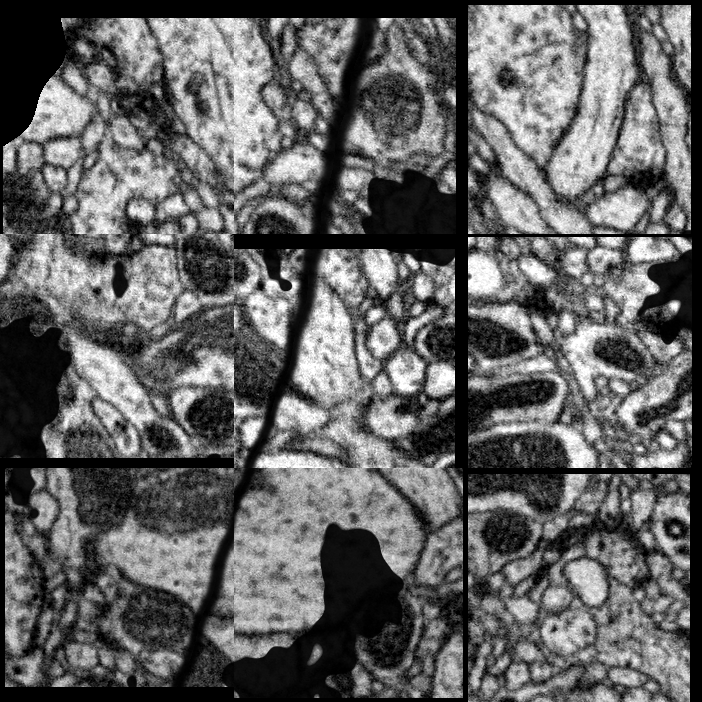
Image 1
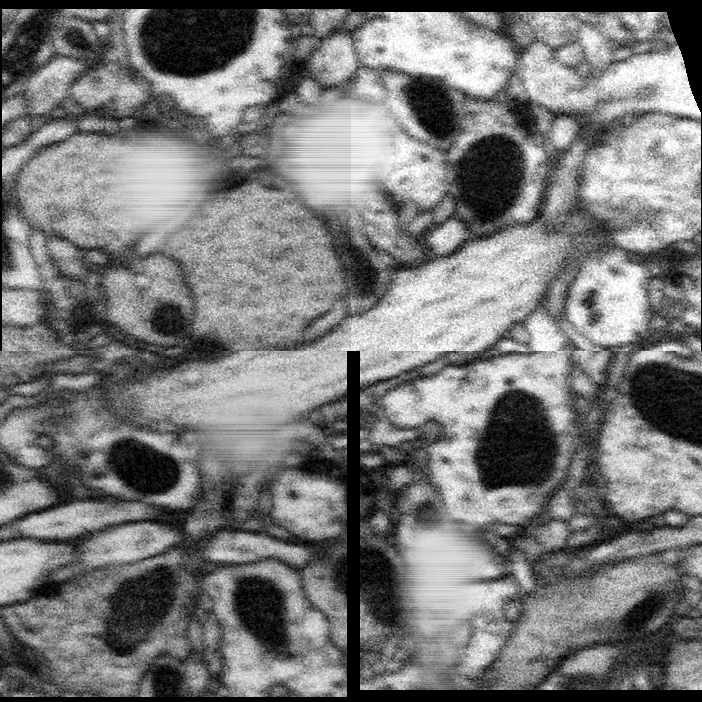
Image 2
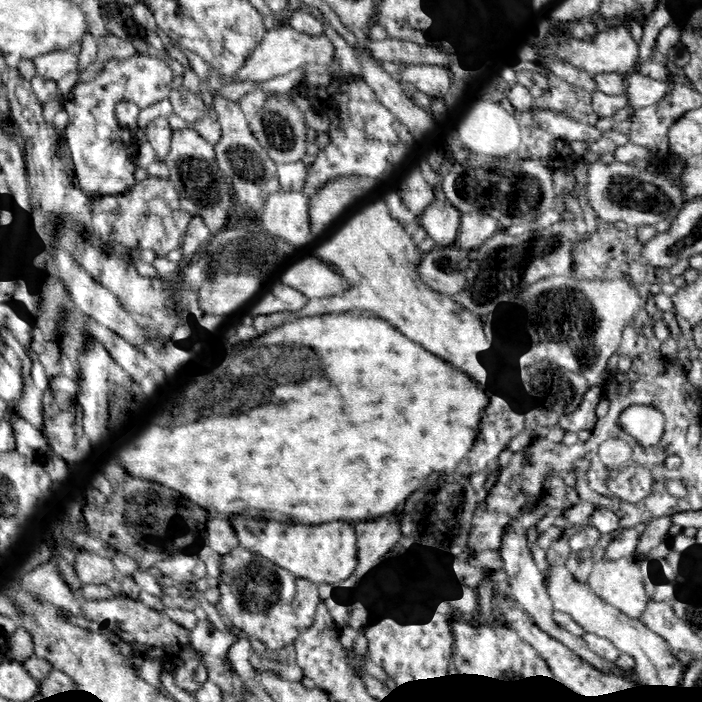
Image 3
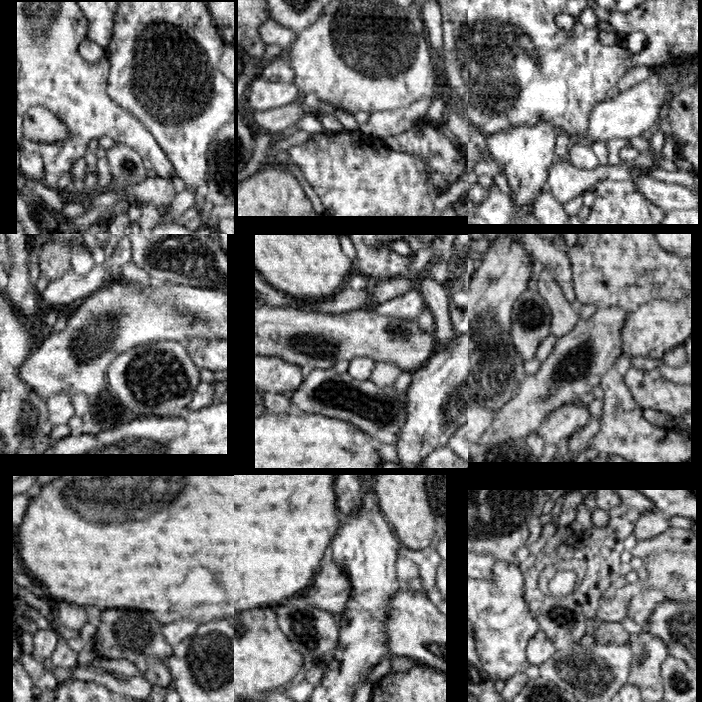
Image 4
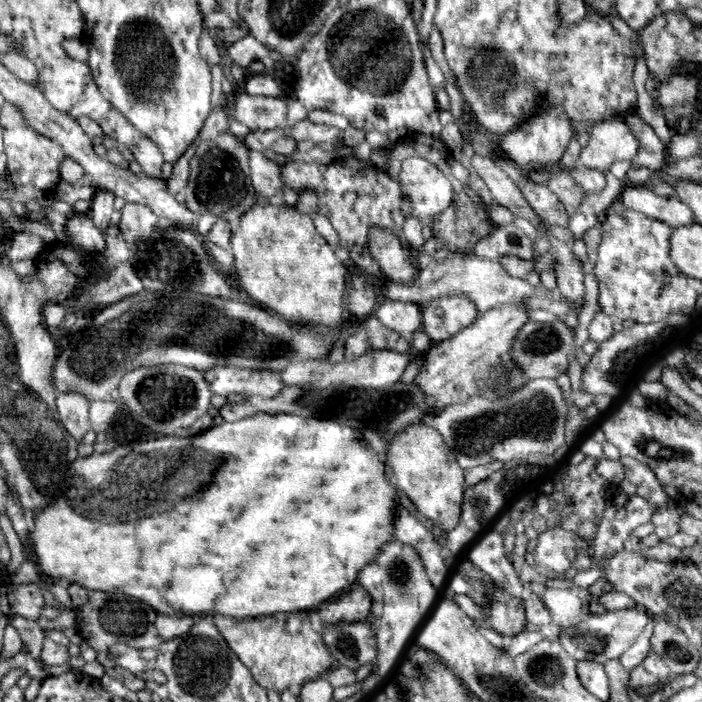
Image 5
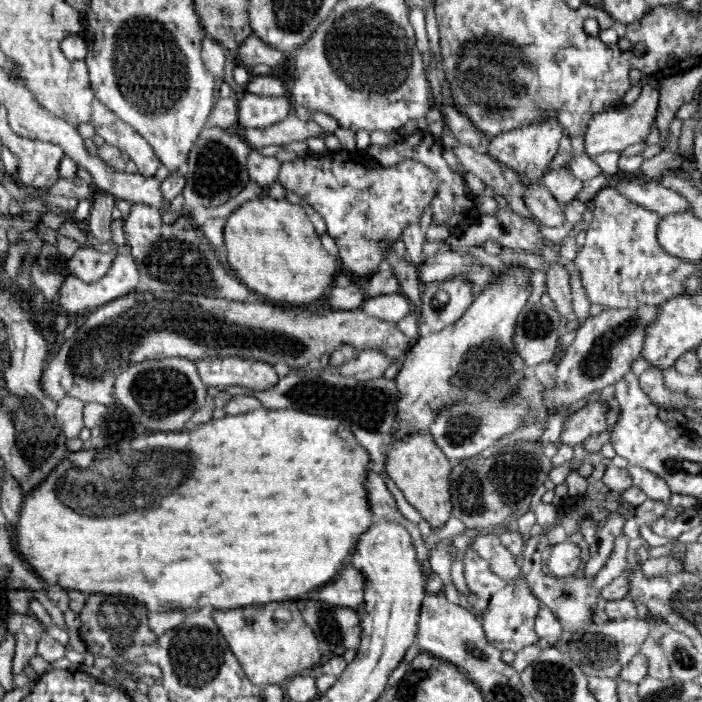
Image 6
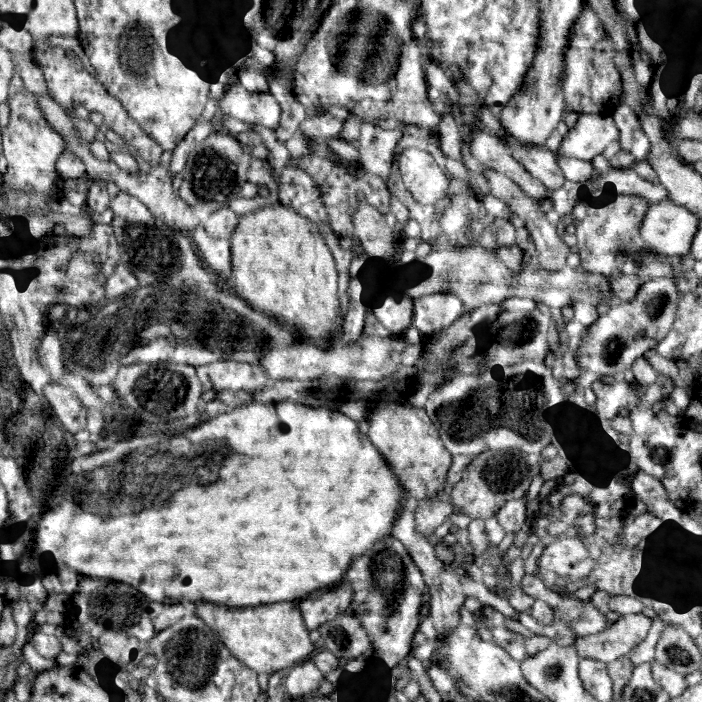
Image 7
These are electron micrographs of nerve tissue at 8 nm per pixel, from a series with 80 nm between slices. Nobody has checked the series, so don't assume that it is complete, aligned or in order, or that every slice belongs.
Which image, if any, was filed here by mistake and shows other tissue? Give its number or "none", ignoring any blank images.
2

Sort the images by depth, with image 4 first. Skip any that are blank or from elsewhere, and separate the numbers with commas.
4, 6, 5, 7, 1, 3

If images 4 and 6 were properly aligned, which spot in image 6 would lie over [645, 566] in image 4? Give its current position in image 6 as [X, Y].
[652, 544]

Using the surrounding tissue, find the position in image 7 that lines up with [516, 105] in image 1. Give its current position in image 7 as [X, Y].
[473, 44]

